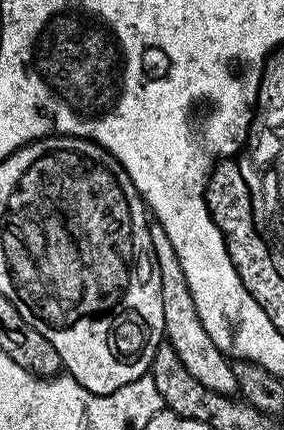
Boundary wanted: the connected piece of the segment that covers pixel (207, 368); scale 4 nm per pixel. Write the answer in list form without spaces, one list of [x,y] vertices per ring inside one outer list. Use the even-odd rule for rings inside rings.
[[[157,221],[149,225],[148,231],[152,241],[156,277],[162,292],[167,345],[178,352],[178,360],[182,360],[186,372],[190,372],[190,376],[194,376],[198,384],[206,384],[206,388],[219,394],[235,395],[237,389],[232,362],[217,348],[214,340],[206,336],[206,328],[202,328],[202,320],[198,320],[198,308],[194,308],[194,296],[190,296],[190,286],[186,284],[186,276],[182,272],[182,264],[178,264],[178,252],[174,252],[174,244],[170,244],[170,236],[166,236],[162,224]]]

